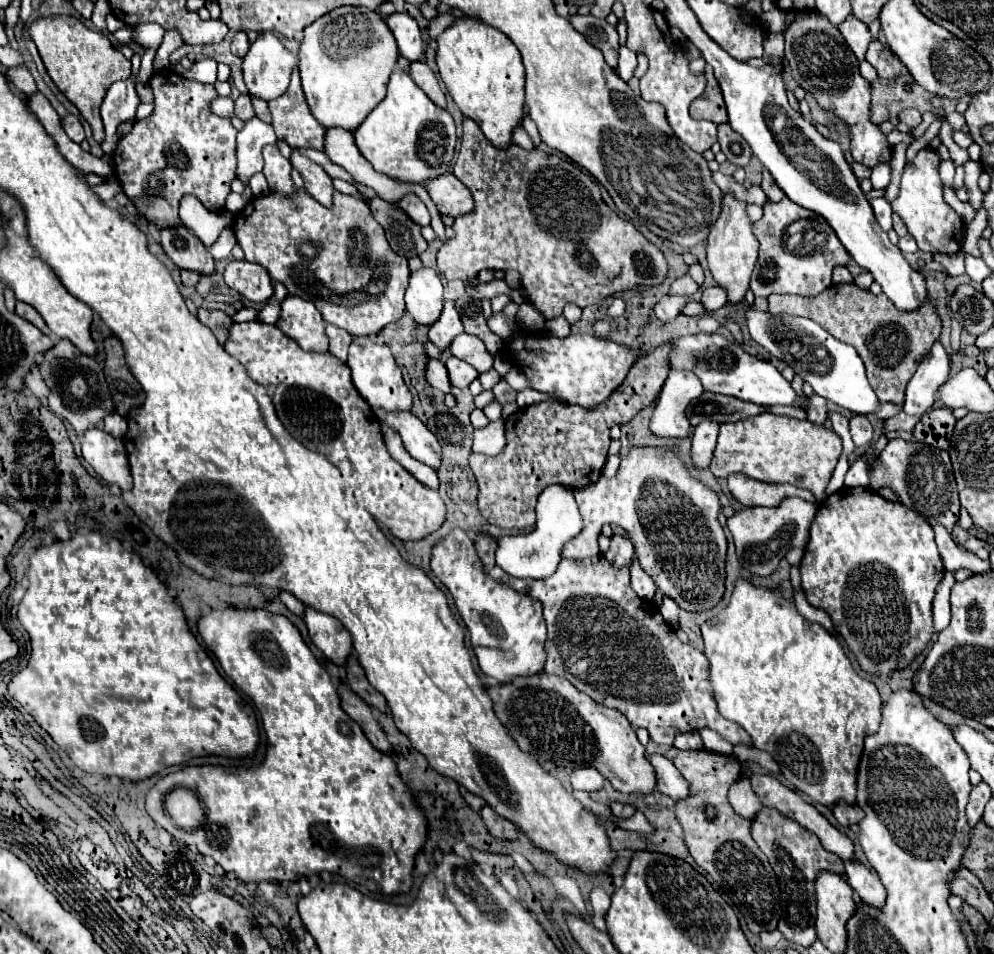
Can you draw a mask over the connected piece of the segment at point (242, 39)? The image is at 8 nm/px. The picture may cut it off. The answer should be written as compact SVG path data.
M236 32L234 40L232 40L232 54L244 58L244 54L248 52L248 48L250 48L250 42L248 42L246 32Z

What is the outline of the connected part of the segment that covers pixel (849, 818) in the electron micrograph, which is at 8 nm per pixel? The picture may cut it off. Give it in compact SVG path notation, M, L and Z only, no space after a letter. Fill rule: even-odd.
M836 804L832 808L836 820L842 824L842 826L852 826L852 824L858 824L862 818L864 818L864 810L860 806L848 806L848 804Z

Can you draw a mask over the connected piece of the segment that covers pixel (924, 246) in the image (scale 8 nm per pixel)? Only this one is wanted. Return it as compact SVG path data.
M922 148L914 162L906 166L900 186L900 196L892 202L892 210L904 220L908 232L918 242L918 248L928 254L956 254L962 246L964 222L962 218L944 202L942 198L942 180L938 174L940 158L936 150Z

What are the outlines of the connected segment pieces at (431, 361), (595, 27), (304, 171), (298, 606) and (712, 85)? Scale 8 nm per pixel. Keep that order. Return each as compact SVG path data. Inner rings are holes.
M428 358L426 362L426 382L442 392L450 392L452 386L448 382L448 374L446 374L446 366L436 360L436 358Z
M576 14L576 16L570 16L568 20L570 20L570 24L572 24L584 38L588 38L588 42L590 42L592 46L596 46L598 50L602 50L608 66L616 68L616 64L618 64L618 48L620 48L616 28L614 28L614 26L608 28L608 22L606 22L606 20L594 18L592 14L588 14L588 16Z
M298 150L292 152L290 162L300 172L300 176L304 178L304 188L308 190L308 194L312 194L312 198L316 202L320 202L322 206L326 206L326 208L332 206L334 186L332 186L332 178L324 172L324 168L318 166L316 162L308 160L306 156L298 154Z
M280 592L280 600L286 604L290 612L294 612L296 616L304 616L304 604L296 596L292 596L290 592Z
M706 66L704 74L708 80L706 92L700 98L696 98L696 102L692 102L690 114L692 114L692 118L704 118L704 120L712 120L714 124L724 124L724 122L728 122L728 116L726 116L726 104L722 98L722 90L720 90L710 66Z

